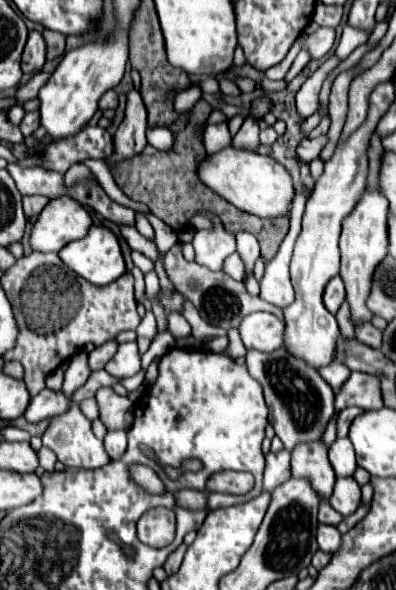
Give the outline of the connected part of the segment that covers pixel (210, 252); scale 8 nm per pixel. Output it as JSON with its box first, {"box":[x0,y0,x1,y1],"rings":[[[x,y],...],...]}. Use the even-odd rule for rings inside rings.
{"box":[192,209,236,271],"rings":[[[200,209],[198,215],[204,215],[210,219],[210,229],[198,229],[194,233],[192,245],[195,252],[195,262],[212,271],[222,271],[224,261],[228,255],[236,251],[236,239],[234,235],[224,227],[222,219],[218,215]]]}

